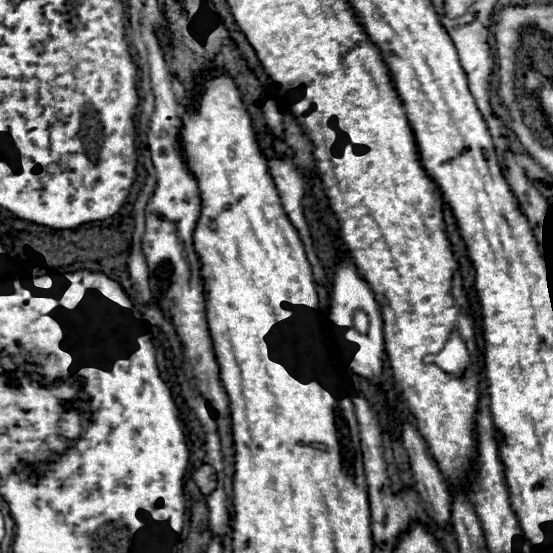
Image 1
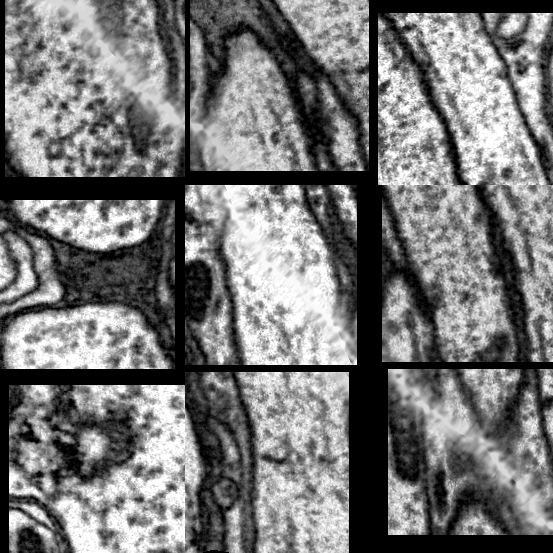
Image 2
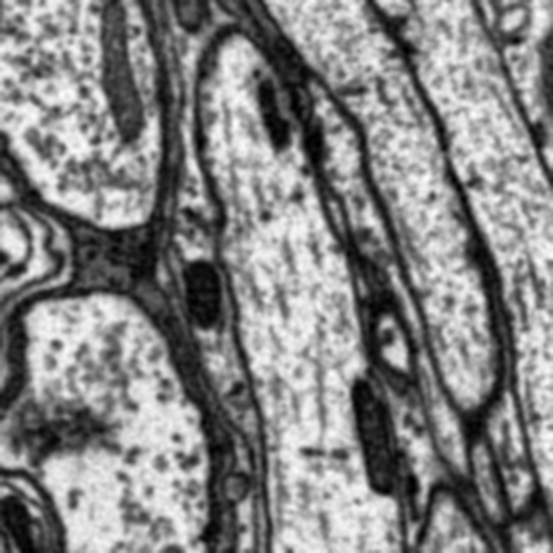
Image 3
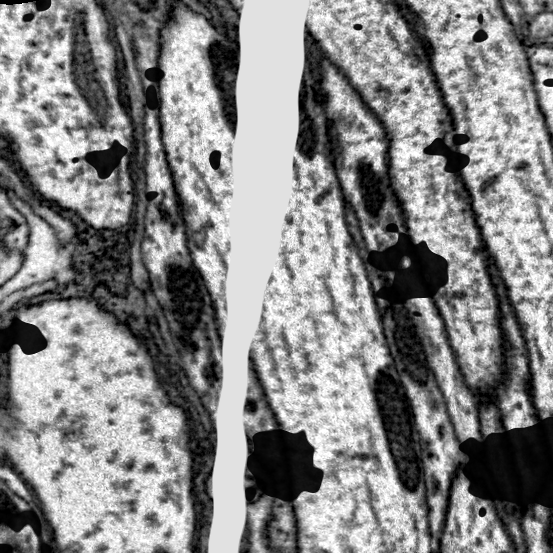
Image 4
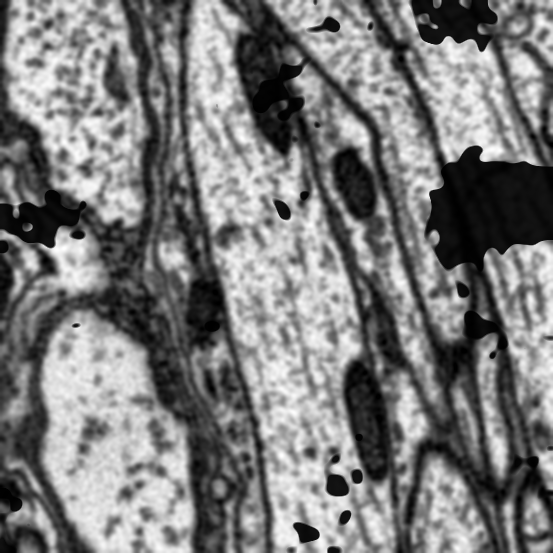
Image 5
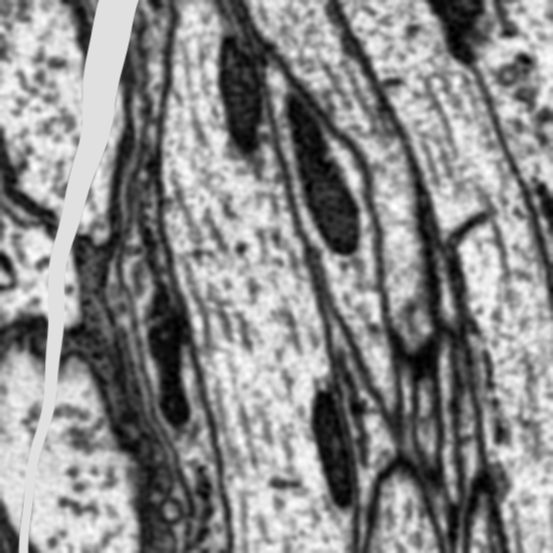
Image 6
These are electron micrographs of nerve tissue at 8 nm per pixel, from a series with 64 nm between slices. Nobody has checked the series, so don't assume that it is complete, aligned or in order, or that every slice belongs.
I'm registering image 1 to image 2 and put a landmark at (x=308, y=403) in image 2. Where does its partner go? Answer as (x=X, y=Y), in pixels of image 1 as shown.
(x=285, y=389)

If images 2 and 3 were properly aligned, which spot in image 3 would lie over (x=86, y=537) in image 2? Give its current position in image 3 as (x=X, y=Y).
(x=74, y=517)

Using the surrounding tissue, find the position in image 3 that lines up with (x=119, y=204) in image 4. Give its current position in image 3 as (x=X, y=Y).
(x=135, y=206)

